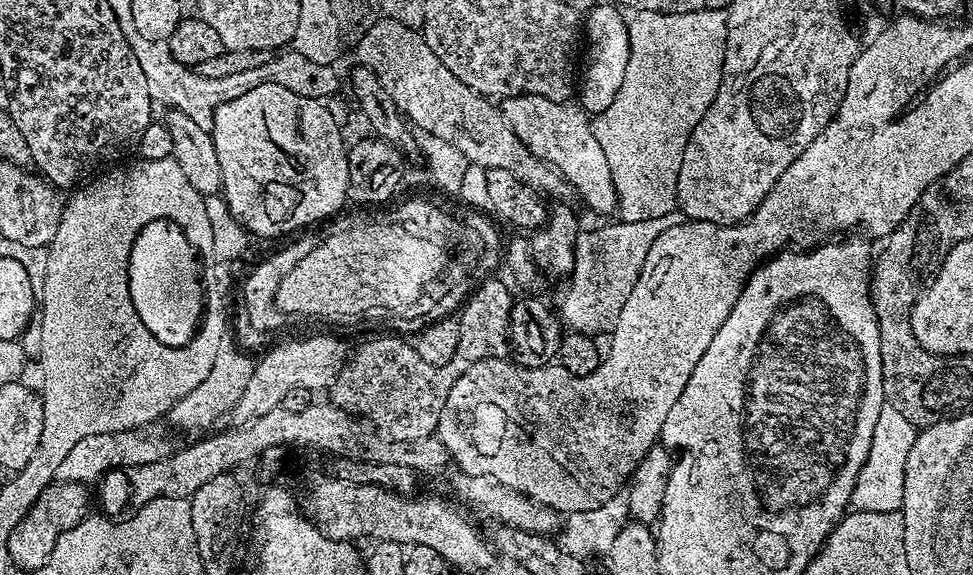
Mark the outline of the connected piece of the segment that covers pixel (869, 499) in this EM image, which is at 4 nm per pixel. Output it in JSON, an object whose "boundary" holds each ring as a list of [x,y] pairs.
{"boundary":[[[891,407],[885,415],[880,416],[872,439],[871,452],[859,471],[858,482],[855,483],[851,503],[855,511],[891,515],[903,507],[904,497],[900,495],[900,490],[905,490],[907,468],[902,465],[902,460],[908,460],[913,442],[917,438],[918,434],[910,434],[913,429],[913,425]]]}

